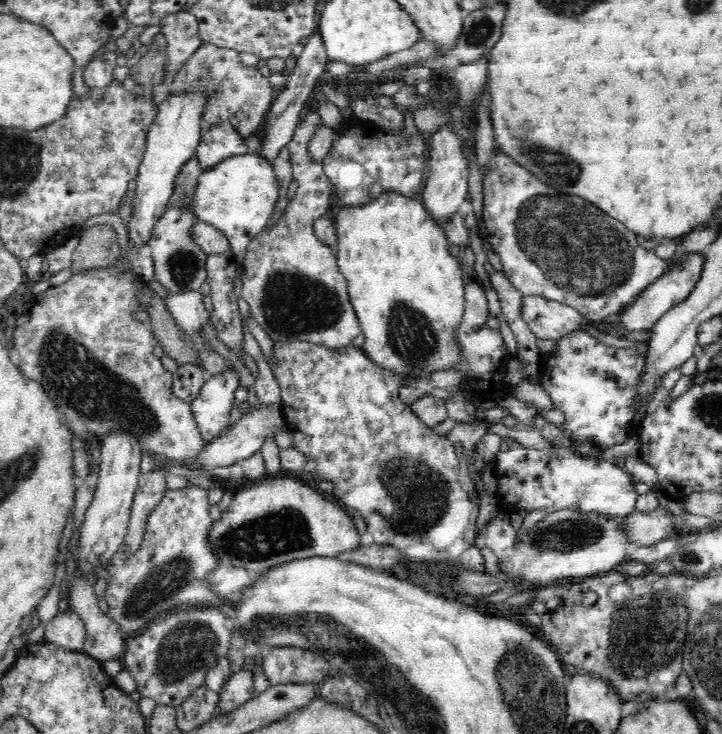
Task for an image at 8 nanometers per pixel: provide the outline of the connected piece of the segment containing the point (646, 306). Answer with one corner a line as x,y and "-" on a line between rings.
690,254
686,258
678,258
680,266
672,268
668,274
660,276
660,280
656,280
654,284
650,284
640,296
636,296
636,300
632,304
628,304
622,312
620,312
620,324
630,330
630,332
640,332
640,330
652,330
654,324
672,308
676,308
678,304
682,304
692,290
696,288
696,284
702,278
702,270
704,270
704,256
702,254

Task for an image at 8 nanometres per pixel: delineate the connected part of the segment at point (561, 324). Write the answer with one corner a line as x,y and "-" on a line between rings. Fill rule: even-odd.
528,294
520,298
520,320
538,336
538,340
560,340
576,332
584,314
568,304
548,300
540,294

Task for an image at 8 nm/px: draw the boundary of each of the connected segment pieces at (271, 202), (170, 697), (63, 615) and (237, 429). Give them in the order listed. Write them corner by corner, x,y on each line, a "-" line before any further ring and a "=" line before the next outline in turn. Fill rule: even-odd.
244,154
244,156
230,156
220,164
214,164
210,170
204,170
196,180
196,190
190,200
190,214
196,216
198,222
210,224
218,228
218,232
226,234
232,252
242,266
244,250
250,246
250,240
264,232
270,216
274,214
278,202
278,180
274,166
270,166
264,156
258,154
=
218,608
208,610
178,610
154,620
146,630
138,632
138,636
126,640
124,652
124,666
134,676
138,692
146,698
156,700
158,706
174,706
178,708
196,688
206,684
206,672
216,664
220,656
226,656
230,650
230,634
232,624
228,618
222,616
=
70,608
66,612
60,612
54,620
50,620
46,624
46,642
48,644
56,644
62,646
70,652
82,652
84,644
86,644
86,624
80,618
80,614
72,612
=
280,400
280,402
276,402
276,404
270,404
270,406
266,406
266,408
262,408
260,406
260,402
258,402
258,406
256,406
256,410
252,410
250,414
246,414
242,420
238,420
236,424
232,424
232,426
228,426
228,428
224,428
224,432
222,432
222,436
218,438
218,440
214,440
212,444
206,444
206,448
204,448
204,456
200,456
200,470
206,470
206,472
210,472
210,470
214,470
214,468
218,468
218,466
234,466
234,464
240,464
242,460
248,460
250,456
256,456
256,452
260,452
260,448
262,448
262,444
266,442
266,438
272,438
274,436
274,440
278,438
278,436
282,436
284,432
290,432
290,424
288,424
288,418
284,416
284,402

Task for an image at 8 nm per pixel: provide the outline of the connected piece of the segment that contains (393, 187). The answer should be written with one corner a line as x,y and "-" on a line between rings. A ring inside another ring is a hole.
344,120
334,130
340,138
324,158
324,170
346,208
366,208
384,194
398,194
410,200
412,196
418,196
426,162
426,144
422,136
404,144
400,132
388,132
378,122
362,120

